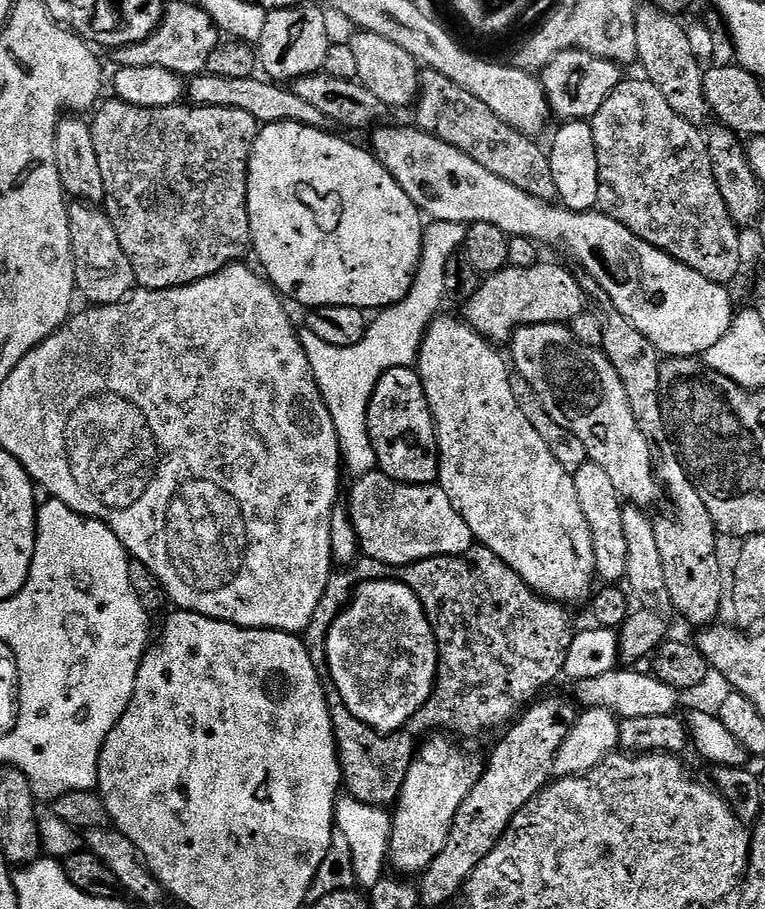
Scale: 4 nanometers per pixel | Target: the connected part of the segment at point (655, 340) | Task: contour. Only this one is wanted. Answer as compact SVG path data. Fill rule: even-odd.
M669 259L667 266L664 271L664 302L650 302L650 312L642 312L642 320L635 331L668 358L692 358L706 353L732 325L734 307L732 296L727 292L729 289L677 260Z

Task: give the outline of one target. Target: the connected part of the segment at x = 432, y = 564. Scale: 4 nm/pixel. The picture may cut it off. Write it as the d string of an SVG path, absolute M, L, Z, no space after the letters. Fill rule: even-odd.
M473 546L460 556L432 557L399 567L396 576L416 592L424 612L432 612L432 624L436 624L440 648L444 648L444 672L438 672L440 692L444 692L442 714L444 718L452 718L451 727L462 735L480 736L491 728L503 729L513 719L508 708L468 708L468 692L476 691L488 700L512 700L528 691L542 691L565 671L564 663L574 635L574 627L568 621L569 609L534 592L490 549ZM524 624L532 628L528 636L536 644L544 640L544 648L552 648L552 656L560 656L560 660L544 660L544 664L516 664L516 656L508 660L504 628L512 628L512 648L516 648L516 628L524 628Z

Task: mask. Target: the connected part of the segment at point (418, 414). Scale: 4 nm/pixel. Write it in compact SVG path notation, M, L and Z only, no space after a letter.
M415 367L391 368L376 384L369 408L368 432L376 451L376 463L379 471L386 473L392 480L404 484L431 485L434 480L434 465L438 456L434 451L436 425L432 422L432 411L428 408L428 399L424 396L424 383L420 380Z

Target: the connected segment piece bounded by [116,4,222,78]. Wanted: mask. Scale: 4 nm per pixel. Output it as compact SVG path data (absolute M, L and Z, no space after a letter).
M180 4L177 8L169 7L166 19L152 36L139 44L130 44L119 49L116 56L117 65L125 68L145 68L158 66L176 73L181 78L193 78L201 75L209 66L212 55L221 47L221 29L211 13L203 7L191 8L188 4Z

